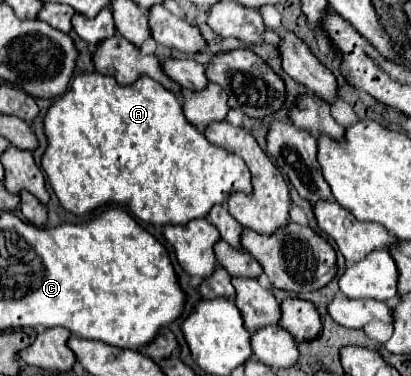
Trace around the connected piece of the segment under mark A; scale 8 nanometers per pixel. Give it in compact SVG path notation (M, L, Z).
M96 71L76 75L66 93L48 107L44 133L48 147L42 155L42 169L60 205L76 215L86 215L106 205L120 205L144 223L186 225L192 219L206 217L212 205L224 203L232 191L252 191L246 163L238 155L232 155L232 151L210 145L186 121L178 97L148 75L138 77L132 85L118 85L114 77Z

